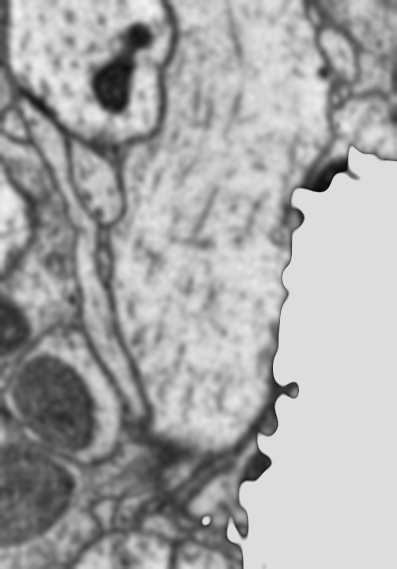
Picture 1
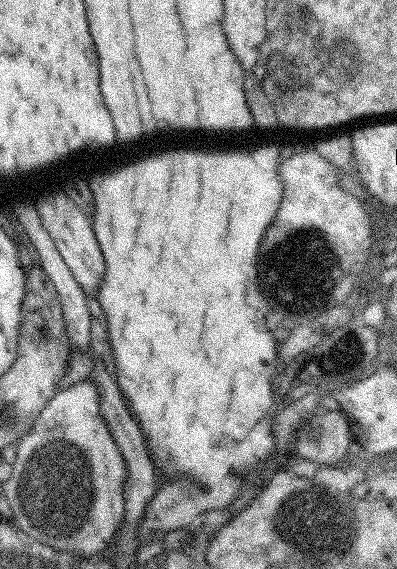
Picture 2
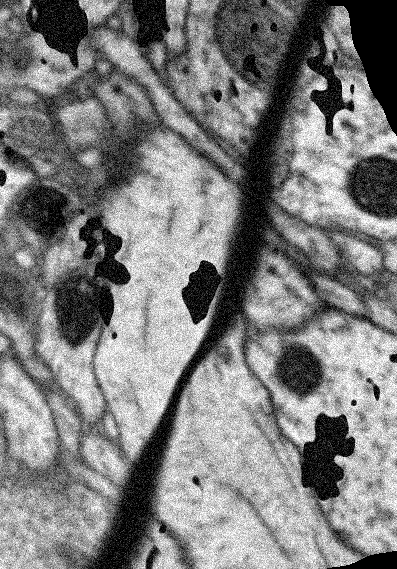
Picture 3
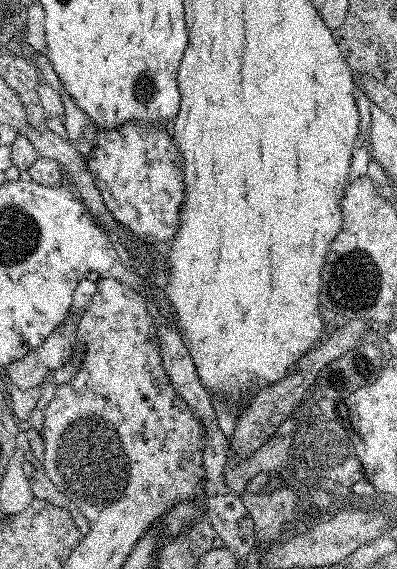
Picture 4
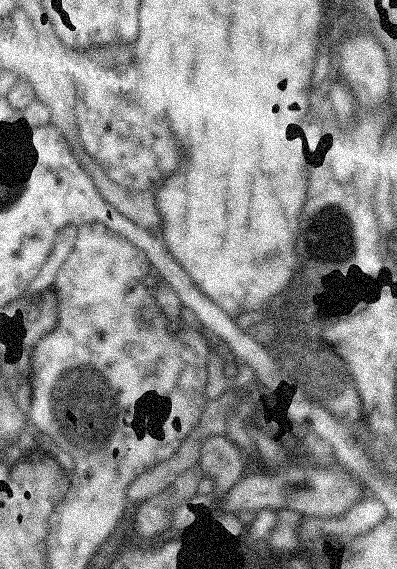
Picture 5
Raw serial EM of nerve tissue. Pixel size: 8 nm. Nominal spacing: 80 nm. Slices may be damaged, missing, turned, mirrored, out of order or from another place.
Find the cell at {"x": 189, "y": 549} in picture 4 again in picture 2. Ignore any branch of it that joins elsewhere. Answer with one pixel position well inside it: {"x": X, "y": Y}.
{"x": 180, "y": 568}

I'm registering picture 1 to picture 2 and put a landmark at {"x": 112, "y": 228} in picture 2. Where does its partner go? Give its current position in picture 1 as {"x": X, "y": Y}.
{"x": 139, "y": 182}

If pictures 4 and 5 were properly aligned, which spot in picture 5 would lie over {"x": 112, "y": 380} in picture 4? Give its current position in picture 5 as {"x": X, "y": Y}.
{"x": 100, "y": 320}

